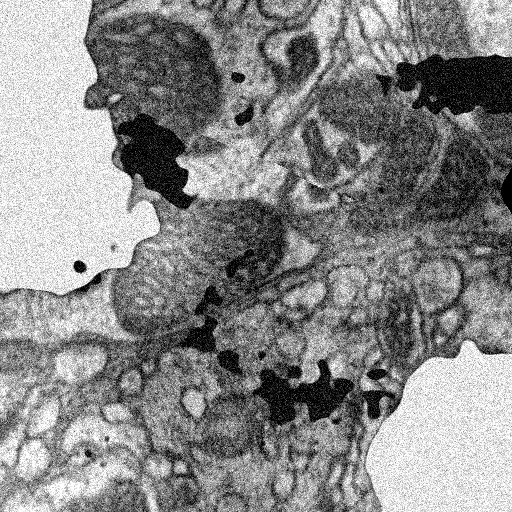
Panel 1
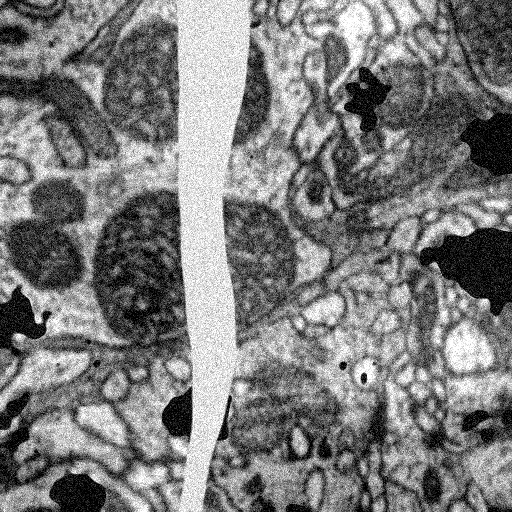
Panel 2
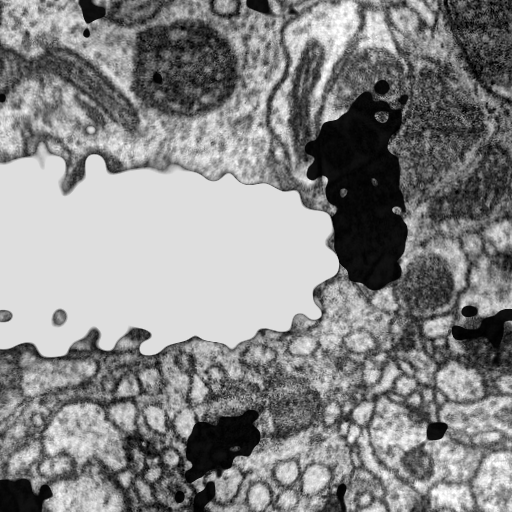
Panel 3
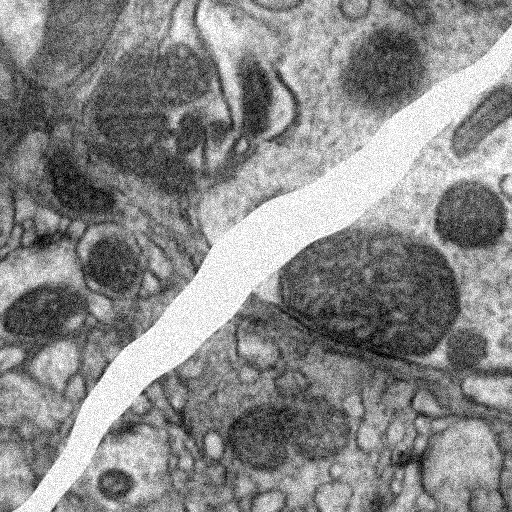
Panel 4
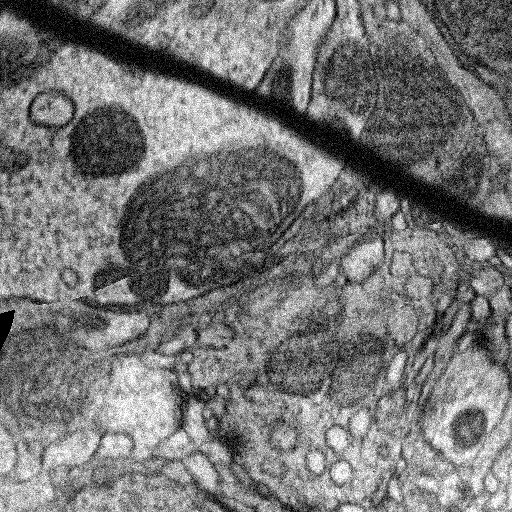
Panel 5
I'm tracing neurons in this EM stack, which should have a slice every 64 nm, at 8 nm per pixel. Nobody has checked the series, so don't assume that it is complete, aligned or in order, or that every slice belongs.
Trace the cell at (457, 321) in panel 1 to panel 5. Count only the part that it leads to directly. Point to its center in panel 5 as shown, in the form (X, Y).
(480, 250)

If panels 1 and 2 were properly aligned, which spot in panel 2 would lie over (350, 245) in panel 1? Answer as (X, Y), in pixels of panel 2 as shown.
(355, 251)

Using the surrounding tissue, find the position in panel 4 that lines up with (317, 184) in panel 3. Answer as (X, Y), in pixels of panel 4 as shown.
(204, 170)

